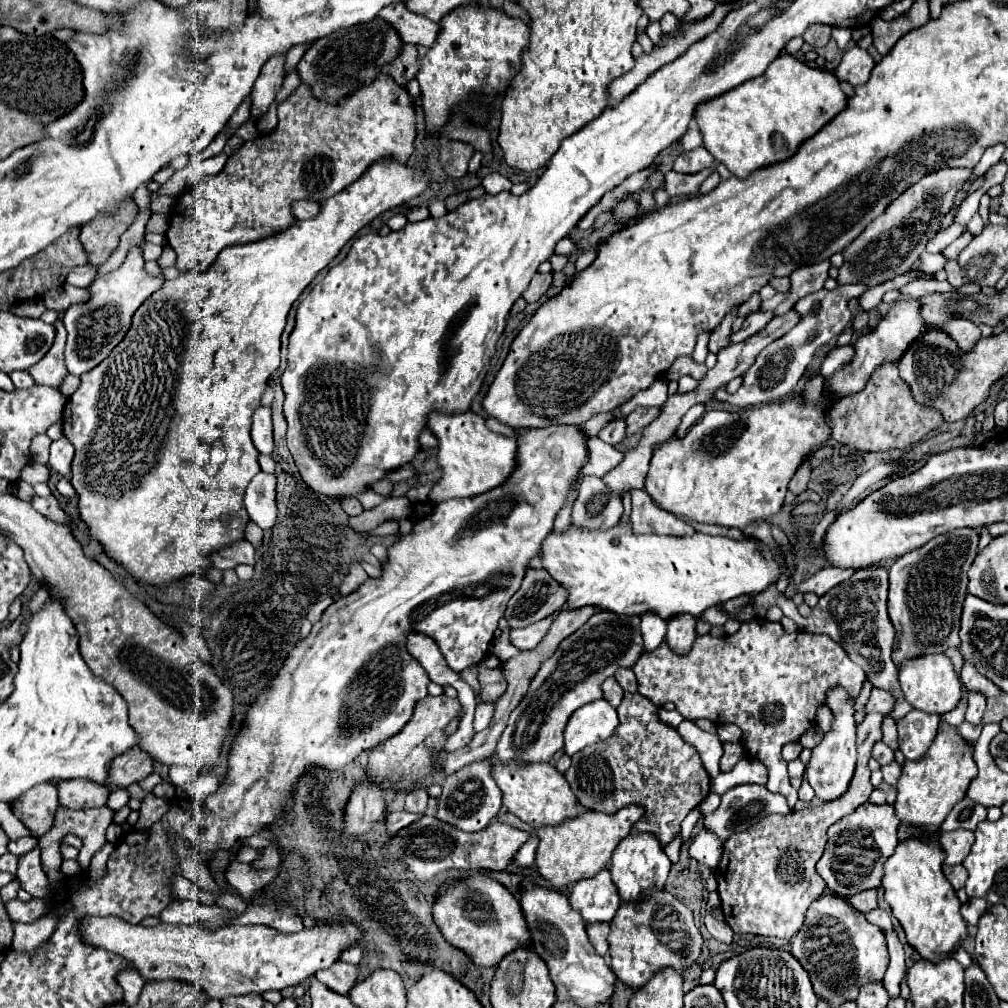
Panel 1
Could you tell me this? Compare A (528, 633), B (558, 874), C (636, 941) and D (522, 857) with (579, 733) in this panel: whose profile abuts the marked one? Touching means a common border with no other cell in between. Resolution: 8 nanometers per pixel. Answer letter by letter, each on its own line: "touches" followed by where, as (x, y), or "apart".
A: apart
B: apart
C: apart
D: apart

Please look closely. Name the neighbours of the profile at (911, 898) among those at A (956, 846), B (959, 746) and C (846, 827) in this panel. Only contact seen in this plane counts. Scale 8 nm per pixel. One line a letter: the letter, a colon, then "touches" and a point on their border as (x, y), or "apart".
A: touches (942, 849)
B: touches (917, 831)
C: touches (885, 861)

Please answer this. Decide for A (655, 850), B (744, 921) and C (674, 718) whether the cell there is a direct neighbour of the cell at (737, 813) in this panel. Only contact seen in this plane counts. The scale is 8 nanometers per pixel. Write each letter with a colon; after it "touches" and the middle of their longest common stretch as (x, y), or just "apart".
A: apart
B: touches (759, 821)
C: apart

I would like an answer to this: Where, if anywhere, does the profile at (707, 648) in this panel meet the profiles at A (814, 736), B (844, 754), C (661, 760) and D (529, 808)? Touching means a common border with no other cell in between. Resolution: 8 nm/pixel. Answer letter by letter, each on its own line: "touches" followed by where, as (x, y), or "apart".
A: touches (806, 731)
B: touches (840, 687)
C: touches (648, 699)
D: apart

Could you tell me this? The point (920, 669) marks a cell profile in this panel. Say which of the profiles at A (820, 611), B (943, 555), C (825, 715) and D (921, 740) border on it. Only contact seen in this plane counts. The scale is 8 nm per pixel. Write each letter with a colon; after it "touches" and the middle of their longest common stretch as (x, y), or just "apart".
A: touches (901, 689)
B: touches (919, 655)
C: apart
D: touches (925, 711)

